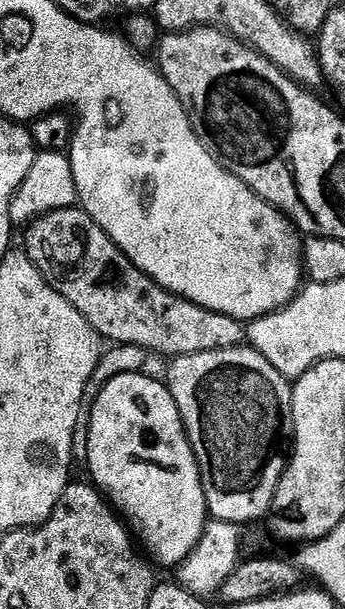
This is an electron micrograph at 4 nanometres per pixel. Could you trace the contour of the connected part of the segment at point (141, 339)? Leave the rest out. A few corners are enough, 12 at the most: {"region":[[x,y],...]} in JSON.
{"region":[[82,207],[22,248],[105,342],[168,359],[245,344],[177,297]]}

